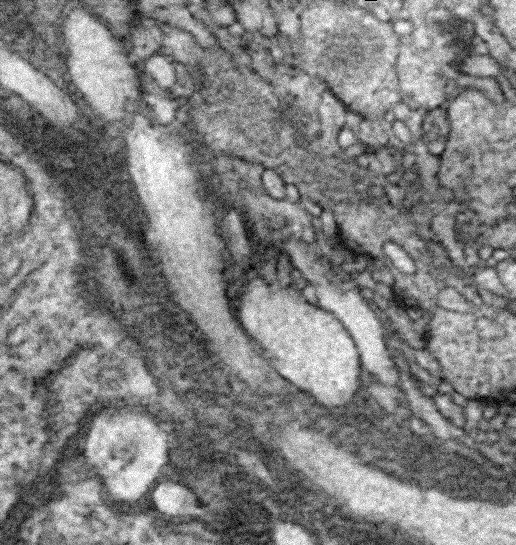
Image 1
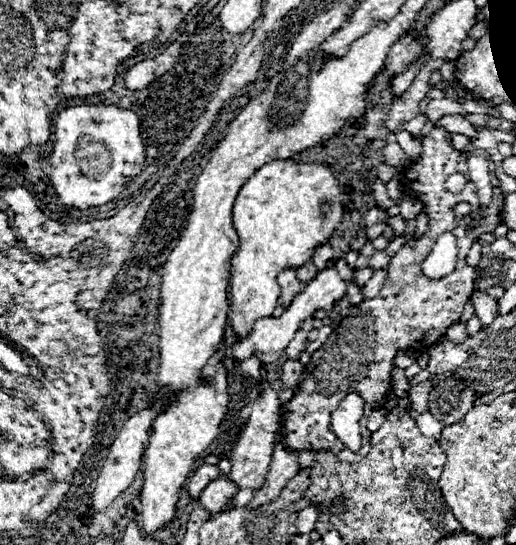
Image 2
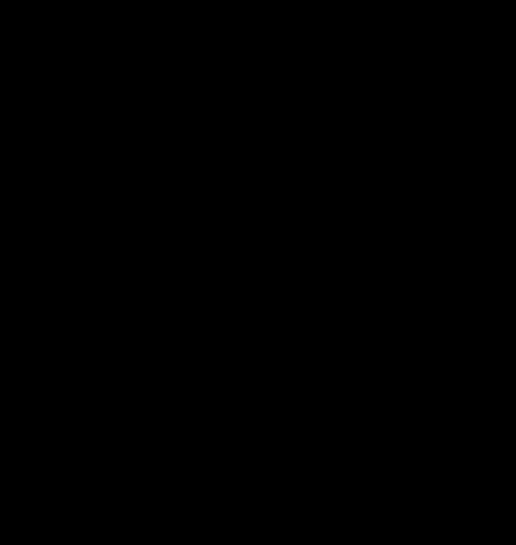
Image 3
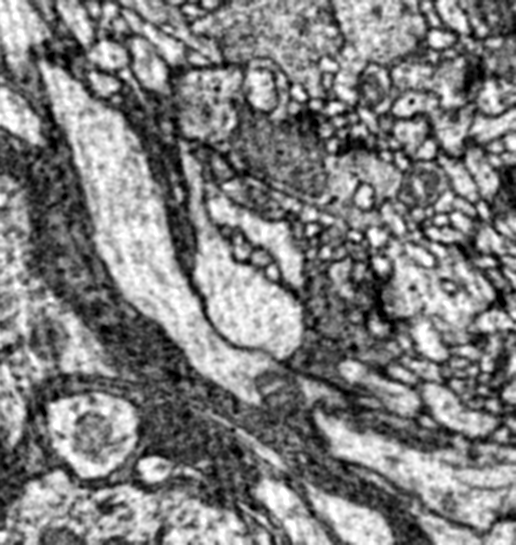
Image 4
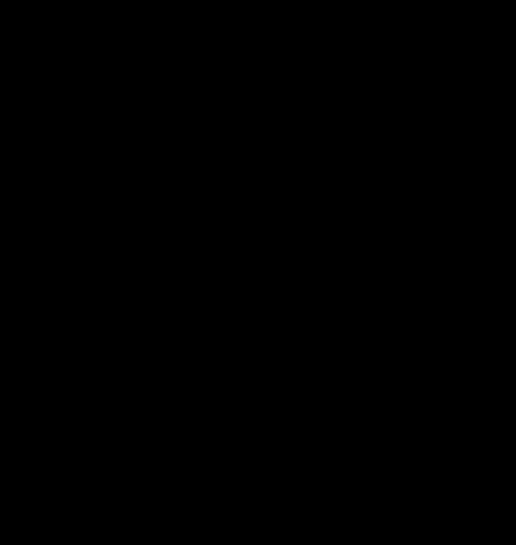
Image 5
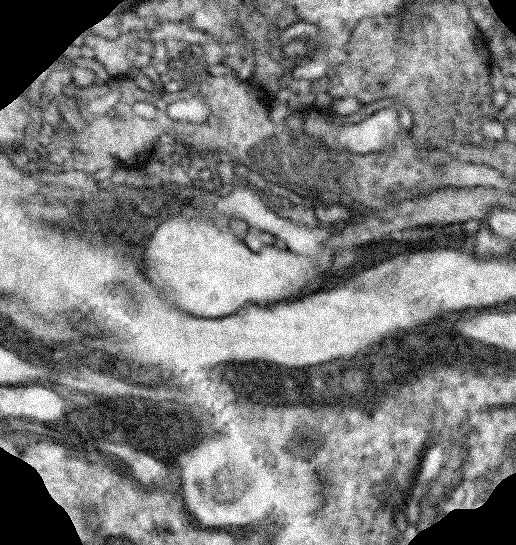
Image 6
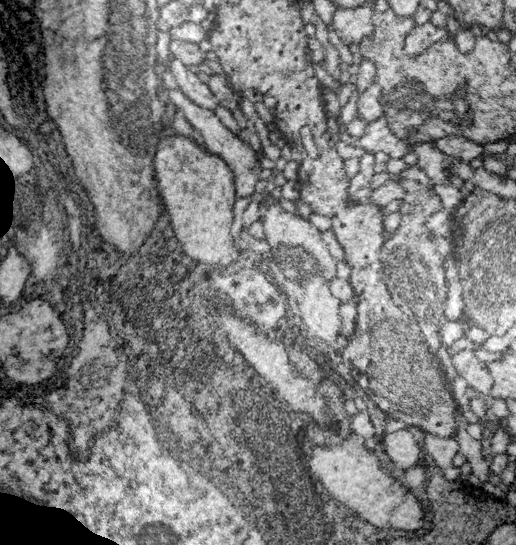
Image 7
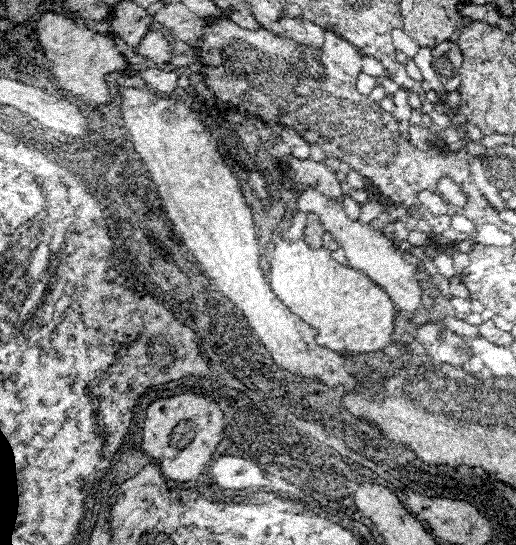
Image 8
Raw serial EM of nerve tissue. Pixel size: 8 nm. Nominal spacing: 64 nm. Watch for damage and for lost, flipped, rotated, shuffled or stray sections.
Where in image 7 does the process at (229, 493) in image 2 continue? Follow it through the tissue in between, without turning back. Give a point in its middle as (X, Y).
(401, 450)

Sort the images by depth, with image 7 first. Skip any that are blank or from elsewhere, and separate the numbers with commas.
7, 1, 8, 4, 6, 2

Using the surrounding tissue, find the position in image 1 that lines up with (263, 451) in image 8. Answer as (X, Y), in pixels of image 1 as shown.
(202, 479)

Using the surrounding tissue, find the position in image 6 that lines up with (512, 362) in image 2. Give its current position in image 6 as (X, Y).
(248, 6)

